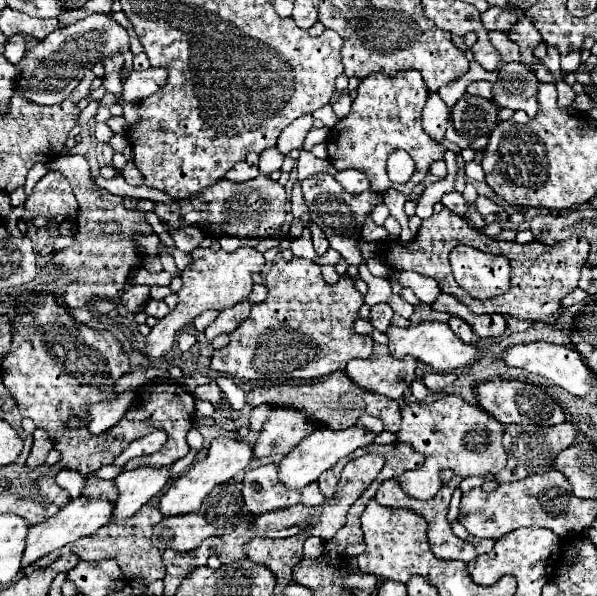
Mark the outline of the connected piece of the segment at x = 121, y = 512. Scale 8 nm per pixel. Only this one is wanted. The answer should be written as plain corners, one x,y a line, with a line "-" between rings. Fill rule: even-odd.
137,467
121,473
115,479
119,489
119,499
115,501
113,519
127,519
137,513
145,503
149,503
163,485
171,479
171,467

